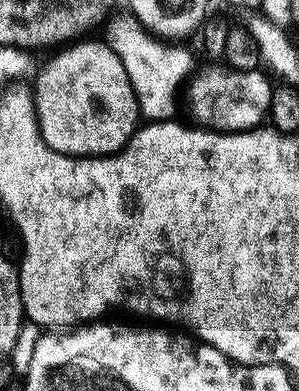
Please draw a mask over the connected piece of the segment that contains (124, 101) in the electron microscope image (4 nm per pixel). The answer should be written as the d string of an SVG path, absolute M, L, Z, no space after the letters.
M80 42L63 47L61 49L63 52L38 78L38 89L35 87L32 92L34 104L38 108L38 125L44 142L53 152L63 152L65 156L79 158L109 156L121 152L138 131L140 127L138 99L132 90L132 82L128 82L124 62L120 62L120 58L111 50L109 43L78 43Z

